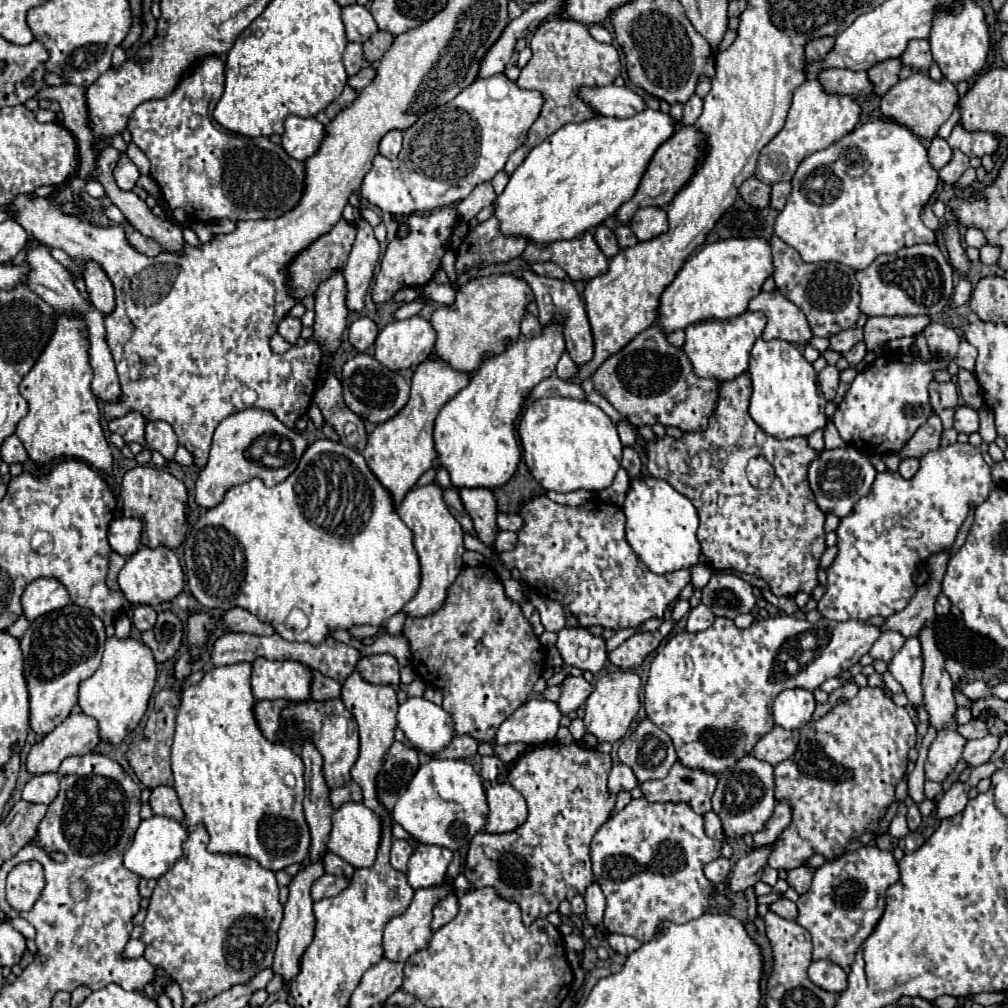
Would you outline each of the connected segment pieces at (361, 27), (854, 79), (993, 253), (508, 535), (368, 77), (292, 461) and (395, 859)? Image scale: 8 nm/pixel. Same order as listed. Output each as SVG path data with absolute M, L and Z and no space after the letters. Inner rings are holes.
M348 5L342 9L342 21L346 25L348 41L366 43L372 33L378 31L372 13L362 5Z
M824 69L824 73L818 73L820 85L828 89L828 93L840 93L840 95L852 95L856 101L862 101L872 91L872 85L868 81L866 71L850 71L850 69Z
M984 245L980 249L980 261L984 265L994 265L996 259L998 259L998 255L1000 255L1000 249L998 247L992 247L992 245Z
M498 531L496 533L496 551L502 553L502 551L512 551L516 547L516 533L512 531Z
M370 65L370 67L362 69L360 73L348 77L348 85L354 89L364 89L374 79L374 75L376 75L376 65Z
M244 409L236 415L230 415L216 427L208 463L196 479L194 499L200 507L212 509L224 499L224 493L232 485L240 485L252 477L260 477L264 485L274 487L294 473L306 447L308 441L300 433L294 433L284 423L280 423L270 411Z
M394 839L392 841L392 857L390 857L390 863L394 869L406 873L406 865L408 865L408 859L410 855L414 853L414 847L410 841L402 841L402 839Z

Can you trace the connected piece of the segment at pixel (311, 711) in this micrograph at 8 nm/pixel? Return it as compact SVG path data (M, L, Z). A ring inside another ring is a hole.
M340 697L328 699L328 701L312 701L312 699L308 699L308 701L290 701L282 709L280 717L282 717L280 719L282 729L278 733L278 741L290 743L288 733L284 733L286 727L294 727L300 741L310 739L316 745L316 749L320 751L322 759L324 759L322 771L324 771L324 779L326 779L328 789L342 787L342 785L348 785L352 781L350 769L358 759L358 725L356 725L352 713L344 707Z

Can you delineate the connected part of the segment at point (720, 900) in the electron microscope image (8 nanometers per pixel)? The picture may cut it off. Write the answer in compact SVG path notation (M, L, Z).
M644 797L632 799L622 811L612 815L594 835L590 845L590 859L594 879L606 895L608 907L604 915L604 927L608 933L632 935L638 941L646 943L660 933L664 921L684 923L694 917L700 917L710 907L732 909L734 903L720 893L704 875L704 865L720 857L722 843L710 839L704 833L702 815L694 813L686 803L650 803Z

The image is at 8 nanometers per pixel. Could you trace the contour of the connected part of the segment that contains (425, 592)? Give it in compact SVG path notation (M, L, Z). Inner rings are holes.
M430 483L426 487L406 493L404 501L398 507L398 513L400 513L400 519L414 531L414 547L418 551L420 565L422 565L420 589L418 589L416 597L402 607L402 613L406 613L408 617L426 617L426 615L436 613L444 605L448 587L458 577L460 569L464 567L464 563L462 563L464 531L462 531L460 523L450 515L446 503L442 501L440 485L436 485L436 483Z

